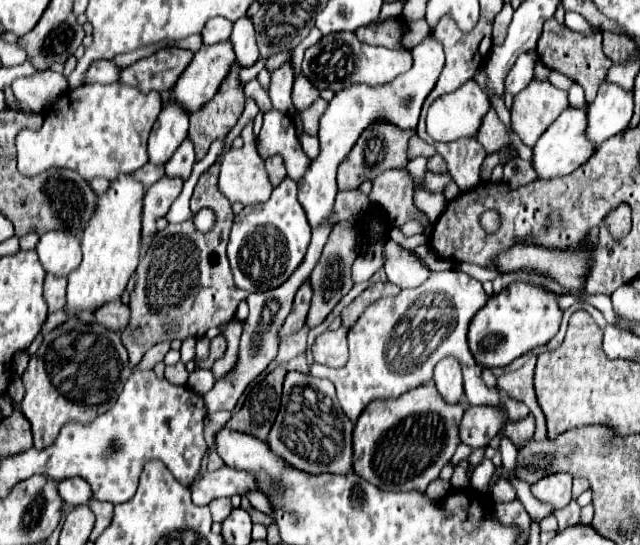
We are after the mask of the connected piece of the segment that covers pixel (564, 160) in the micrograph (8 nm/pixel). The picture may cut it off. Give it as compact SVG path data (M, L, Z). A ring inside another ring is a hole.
M566 108L554 124L540 136L536 146L532 148L532 166L540 180L550 180L556 176L566 176L578 168L578 164L584 164L594 148L590 148L590 142L584 138L584 126L586 126L586 108Z

